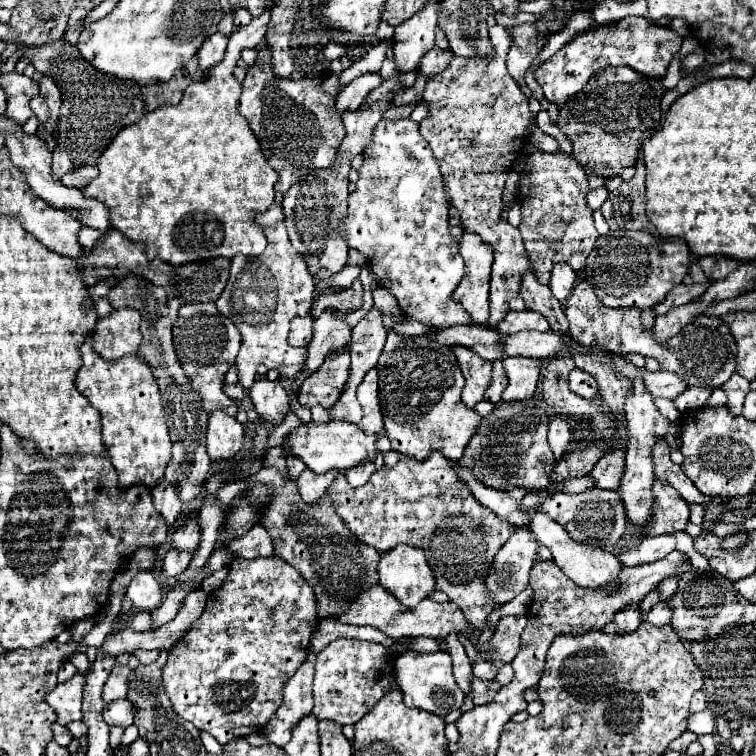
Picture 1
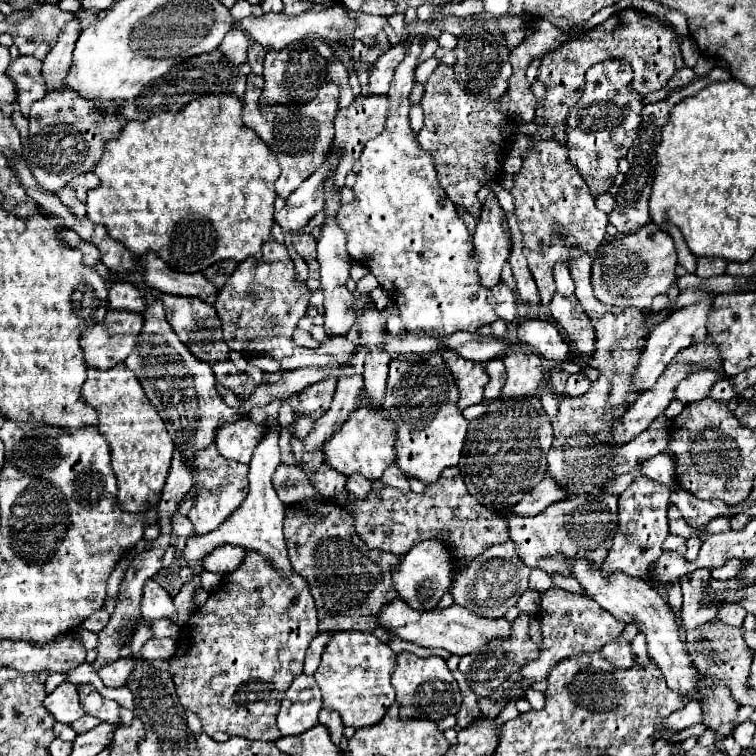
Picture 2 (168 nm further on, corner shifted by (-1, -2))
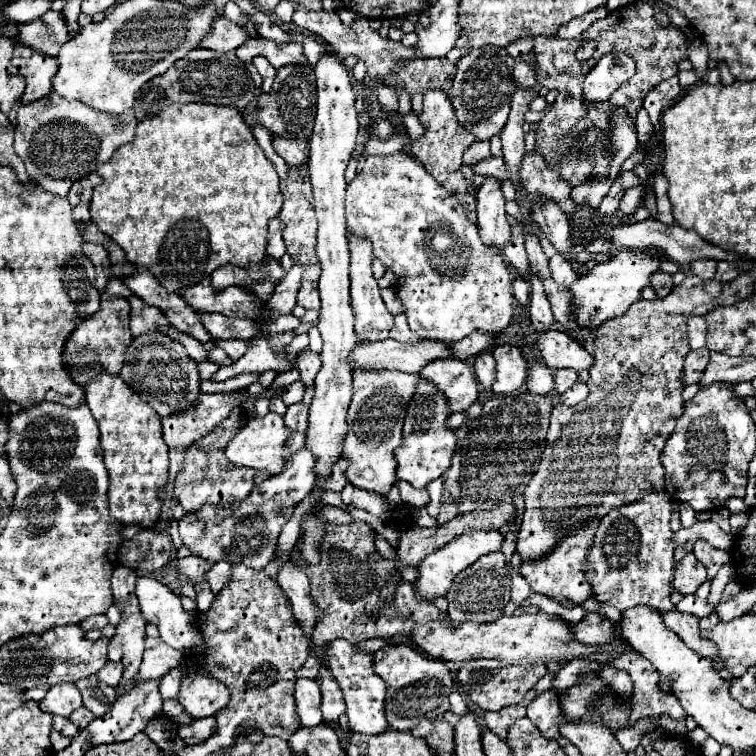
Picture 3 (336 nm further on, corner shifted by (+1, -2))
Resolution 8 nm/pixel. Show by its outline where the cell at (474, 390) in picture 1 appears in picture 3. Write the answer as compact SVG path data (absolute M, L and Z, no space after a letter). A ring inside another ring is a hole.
M431 361L421 371L421 377L431 379L445 393L451 413L465 413L479 397L479 383L475 379L471 363L467 361Z

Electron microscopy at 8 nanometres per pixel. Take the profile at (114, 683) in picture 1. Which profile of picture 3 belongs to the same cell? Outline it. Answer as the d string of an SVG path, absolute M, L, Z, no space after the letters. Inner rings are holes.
M107 661L107 663L105 663L105 667L97 673L97 677L99 677L99 681L103 681L103 683L107 683L107 685L117 687L119 679L123 677L123 671L125 671L125 667L123 667L121 663Z

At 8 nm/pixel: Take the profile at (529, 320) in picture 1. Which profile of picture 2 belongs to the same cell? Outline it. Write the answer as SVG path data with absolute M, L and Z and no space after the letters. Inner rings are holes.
M525 321L519 325L517 335L523 343L531 345L539 355L543 355L549 361L569 361L573 357L559 329L549 321Z

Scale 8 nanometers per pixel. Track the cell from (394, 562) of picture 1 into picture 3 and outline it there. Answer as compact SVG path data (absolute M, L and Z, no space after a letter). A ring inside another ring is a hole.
M467 531L467 533L459 535L459 537L455 537L453 541L445 543L443 547L435 549L431 555L427 555L417 565L417 579L413 581L415 597L433 603L437 597L447 595L447 591L449 591L455 575L459 575L465 567L469 567L471 563L475 563L481 555L501 549L501 543L503 543L501 531Z

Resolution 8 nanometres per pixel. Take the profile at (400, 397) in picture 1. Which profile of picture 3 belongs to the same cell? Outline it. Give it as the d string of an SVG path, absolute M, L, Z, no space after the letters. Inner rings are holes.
M421 377L413 393L413 401L409 401L403 423L403 445L397 449L397 479L409 481L413 487L423 489L429 481L445 473L457 447L455 429L447 427L449 415L449 403L445 401L443 393L437 389L437 385L423 381Z

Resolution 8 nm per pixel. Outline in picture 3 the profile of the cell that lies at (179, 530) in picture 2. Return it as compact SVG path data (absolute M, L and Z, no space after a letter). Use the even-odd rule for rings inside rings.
M303 447L289 457L279 475L255 485L245 501L233 505L205 505L197 513L185 513L179 519L179 535L183 543L193 555L213 563L223 559L229 563L243 563L251 569L263 569L275 557L277 537L283 523L291 517L293 507L313 491L315 463L317 459L311 449Z

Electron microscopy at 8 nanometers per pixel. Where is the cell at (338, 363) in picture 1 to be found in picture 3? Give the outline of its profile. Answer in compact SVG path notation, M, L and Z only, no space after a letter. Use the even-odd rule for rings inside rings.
M313 385L305 389L305 397L303 401L299 403L293 403L291 407L287 407L287 413L285 413L285 425L289 429L295 429L299 433L305 433L307 427L309 427L309 405L311 405L311 399L313 399Z

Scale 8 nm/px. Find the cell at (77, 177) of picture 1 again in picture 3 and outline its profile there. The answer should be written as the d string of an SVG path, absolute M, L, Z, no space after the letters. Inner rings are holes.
M91 173L83 179L79 179L77 183L73 183L73 187L69 189L69 203L73 205L73 219L75 223L85 223L89 221L89 201L91 201L91 191L93 187L97 187L101 183L101 177L97 173Z

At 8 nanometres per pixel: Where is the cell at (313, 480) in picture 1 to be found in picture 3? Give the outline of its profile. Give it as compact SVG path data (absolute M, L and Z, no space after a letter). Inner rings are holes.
M339 459L335 465L333 465L333 469L331 469L331 475L325 479L325 489L327 491L341 491L343 489L343 485L347 483L347 479L345 479L345 469L347 469L347 459Z

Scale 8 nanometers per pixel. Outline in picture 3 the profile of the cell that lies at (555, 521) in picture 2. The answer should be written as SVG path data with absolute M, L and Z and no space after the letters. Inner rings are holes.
M593 519L589 521L589 525L585 525L585 529L577 529L577 533L569 533L569 537L565 537L565 541L561 541L561 545L557 545L557 549L549 553L549 557L541 557L541 561L521 561L521 575L529 581L533 593L543 593L551 599L557 599L559 603L569 599L577 605L593 595L593 589L589 589L589 581L585 577L583 567L599 521L601 519Z

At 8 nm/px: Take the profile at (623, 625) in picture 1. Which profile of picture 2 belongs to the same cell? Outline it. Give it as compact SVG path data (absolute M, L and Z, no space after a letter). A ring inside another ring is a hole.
M613 641L611 645L605 645L601 649L601 655L613 663L617 669L631 669L633 667L633 657L631 657L631 647L629 643L621 643L621 641Z

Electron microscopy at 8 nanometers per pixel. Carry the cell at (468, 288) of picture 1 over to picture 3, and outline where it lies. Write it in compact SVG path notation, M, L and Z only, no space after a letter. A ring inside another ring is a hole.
M493 177L477 191L477 227L481 241L495 247L499 253L509 243L509 223L505 213L505 197L501 193L501 183Z

